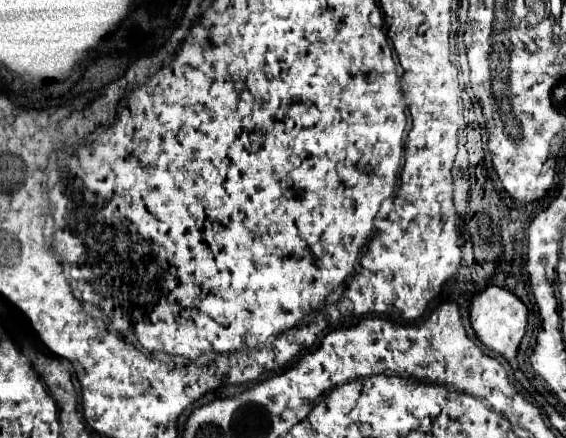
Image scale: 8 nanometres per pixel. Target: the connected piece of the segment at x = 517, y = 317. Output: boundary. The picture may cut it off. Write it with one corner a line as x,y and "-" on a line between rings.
489,286
481,294
475,294
471,300
471,326
477,332
477,338
485,338
483,344
487,348
499,352
509,362
516,380
526,390
531,390
531,385
518,368
516,360
519,342
525,336
525,328
527,328
527,306
509,290
503,290
499,286

